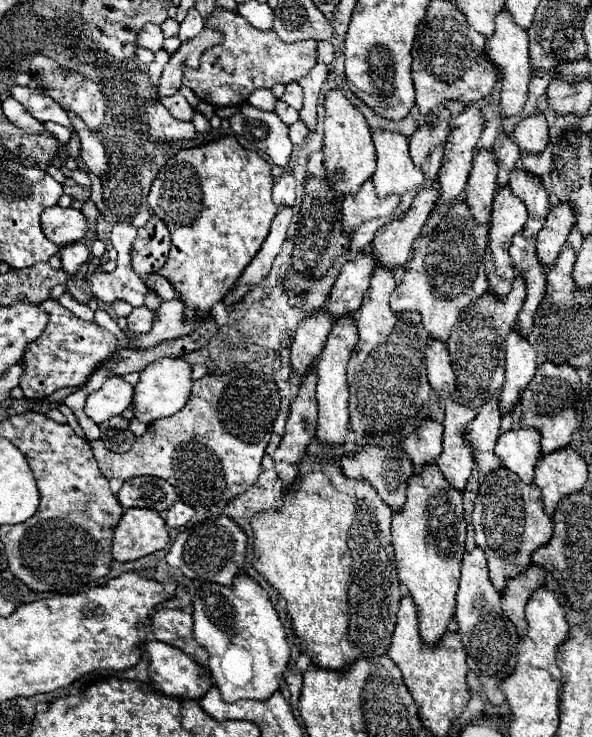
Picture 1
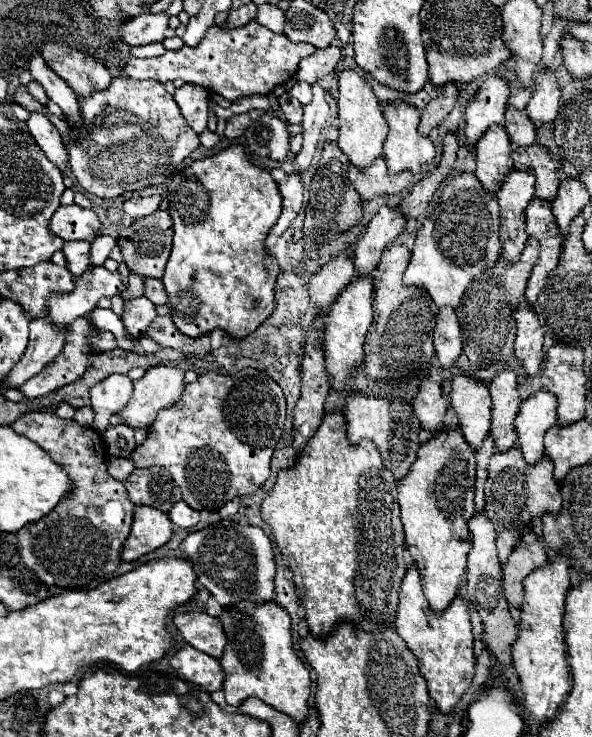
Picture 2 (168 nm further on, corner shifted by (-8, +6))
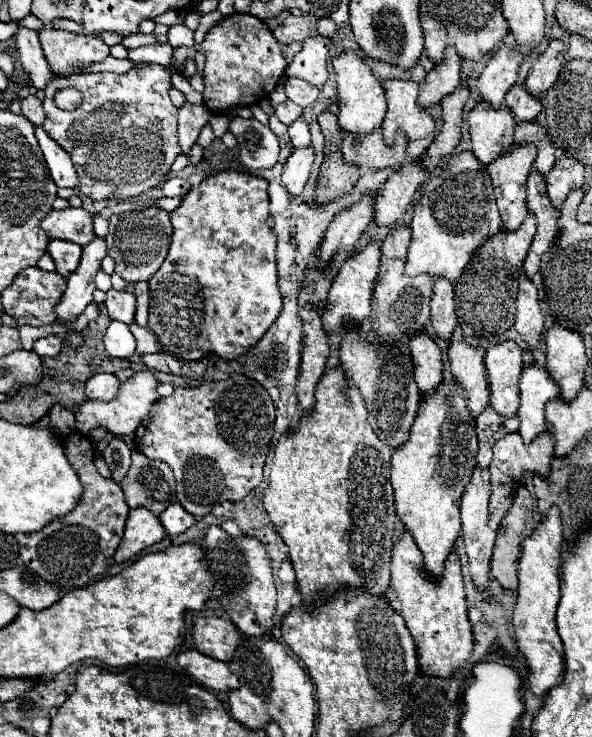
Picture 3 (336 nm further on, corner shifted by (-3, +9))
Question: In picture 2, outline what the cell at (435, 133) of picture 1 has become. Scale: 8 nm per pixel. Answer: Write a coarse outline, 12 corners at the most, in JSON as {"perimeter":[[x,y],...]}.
{"perimeter":[[456,84],[440,88],[428,102],[418,130],[430,134],[454,108],[458,98]]}

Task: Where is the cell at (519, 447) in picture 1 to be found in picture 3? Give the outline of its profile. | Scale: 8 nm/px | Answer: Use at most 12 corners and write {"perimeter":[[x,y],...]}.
{"perimeter":[[545,367],[523,369],[519,435],[531,443],[547,429],[543,409],[559,395]]}

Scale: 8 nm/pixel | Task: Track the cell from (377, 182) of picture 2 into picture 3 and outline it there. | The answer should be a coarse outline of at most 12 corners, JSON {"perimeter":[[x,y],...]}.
{"perimeter":[[381,129],[359,143],[343,137],[343,161],[369,171],[401,167],[407,139],[383,143]]}

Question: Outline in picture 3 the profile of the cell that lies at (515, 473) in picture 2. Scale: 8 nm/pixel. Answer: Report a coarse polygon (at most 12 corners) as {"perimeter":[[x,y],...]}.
{"perimeter":[[551,435],[493,447],[489,527],[499,529],[523,477],[551,473]]}

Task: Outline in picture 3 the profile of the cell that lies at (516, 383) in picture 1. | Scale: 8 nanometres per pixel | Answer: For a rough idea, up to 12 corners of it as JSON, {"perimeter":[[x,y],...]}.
{"perimeter":[[519,275],[513,327],[531,349],[543,331],[537,289]]}

